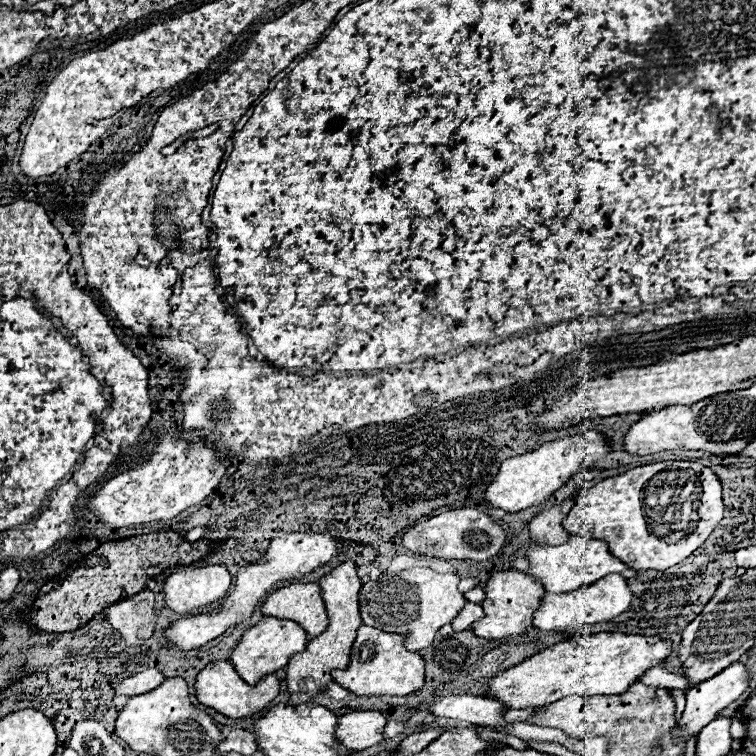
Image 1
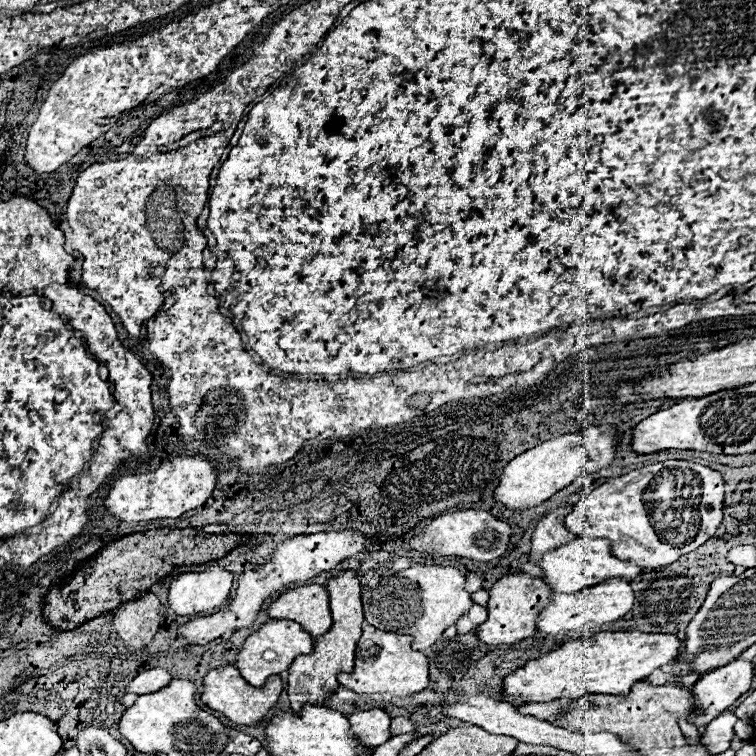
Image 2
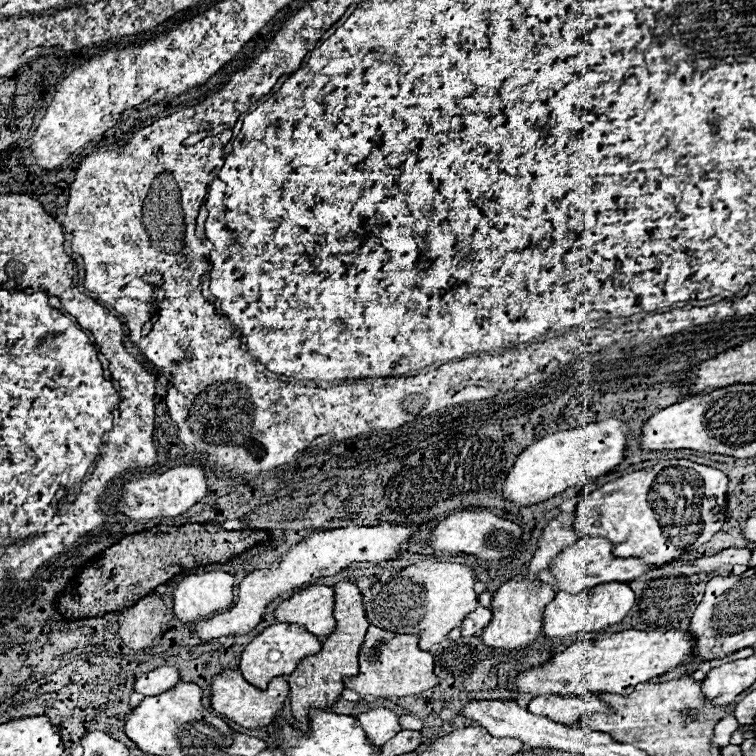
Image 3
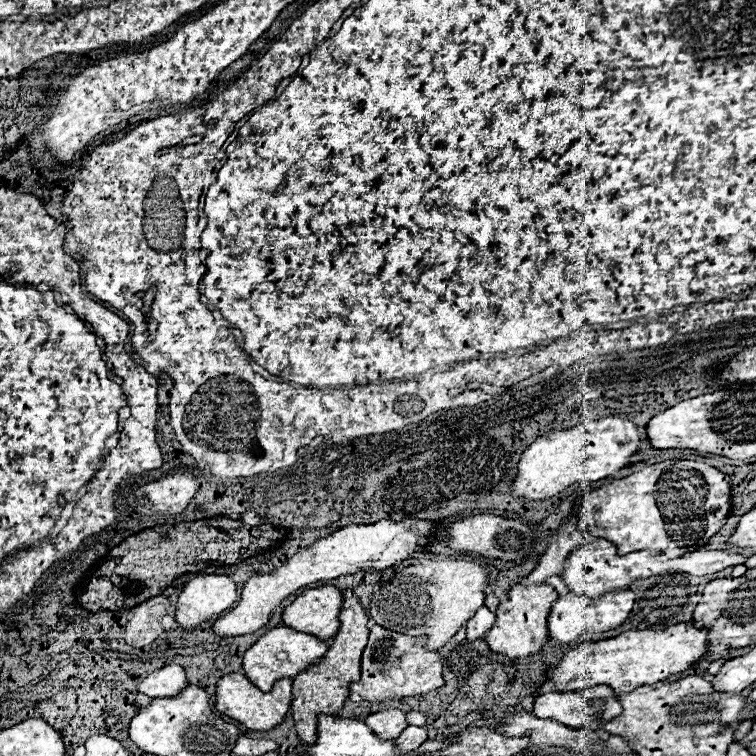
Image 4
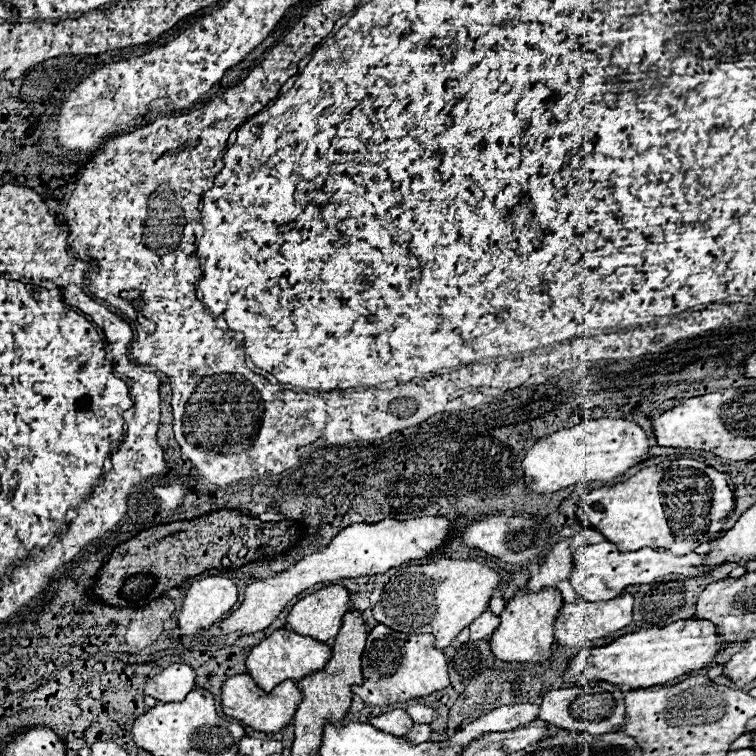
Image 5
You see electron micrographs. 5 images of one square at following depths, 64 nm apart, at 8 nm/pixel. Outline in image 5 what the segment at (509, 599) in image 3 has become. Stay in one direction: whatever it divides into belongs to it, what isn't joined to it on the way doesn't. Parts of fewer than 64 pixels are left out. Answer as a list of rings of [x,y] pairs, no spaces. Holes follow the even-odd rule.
[[[528,588],[518,590],[500,614],[500,626],[490,638],[492,652],[504,662],[542,662],[550,656],[554,642],[554,620],[562,604],[562,594],[556,588],[544,588],[532,592]]]

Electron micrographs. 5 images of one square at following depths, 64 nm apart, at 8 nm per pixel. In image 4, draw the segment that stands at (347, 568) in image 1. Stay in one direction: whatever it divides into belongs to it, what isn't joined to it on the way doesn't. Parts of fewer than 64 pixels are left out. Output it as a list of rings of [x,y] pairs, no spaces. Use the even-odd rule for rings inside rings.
[[[342,590],[342,596],[344,596],[344,602],[342,602],[342,608],[338,614],[340,630],[332,638],[328,652],[314,666],[308,666],[296,678],[292,678],[292,688],[294,688],[292,690],[292,694],[294,694],[292,714],[294,714],[294,722],[296,722],[298,736],[302,740],[302,746],[310,746],[316,740],[318,714],[336,716],[350,694],[348,684],[360,680],[360,656],[362,656],[366,638],[368,638],[368,628],[366,628],[368,616],[354,592]]]

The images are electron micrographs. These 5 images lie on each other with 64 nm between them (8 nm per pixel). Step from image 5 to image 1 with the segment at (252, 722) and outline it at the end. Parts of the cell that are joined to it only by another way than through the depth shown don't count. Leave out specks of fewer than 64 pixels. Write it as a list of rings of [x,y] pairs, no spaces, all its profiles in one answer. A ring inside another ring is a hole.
[[[218,660],[218,662],[210,662],[198,676],[196,676],[196,684],[194,684],[194,690],[196,690],[196,698],[200,704],[208,706],[208,708],[214,708],[216,712],[228,716],[228,718],[248,718],[252,714],[258,714],[262,712],[276,696],[278,696],[278,690],[280,690],[280,682],[276,676],[264,676],[258,680],[256,686],[250,686],[246,684],[238,674],[236,670],[232,668],[230,662],[226,660]]]

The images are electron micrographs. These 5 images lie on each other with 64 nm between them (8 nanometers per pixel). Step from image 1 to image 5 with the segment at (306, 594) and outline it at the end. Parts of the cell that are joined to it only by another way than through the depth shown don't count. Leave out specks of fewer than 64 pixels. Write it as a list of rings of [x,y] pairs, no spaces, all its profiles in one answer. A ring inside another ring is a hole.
[[[328,586],[304,596],[288,614],[288,626],[294,632],[326,642],[334,638],[348,610],[348,592],[342,586]]]

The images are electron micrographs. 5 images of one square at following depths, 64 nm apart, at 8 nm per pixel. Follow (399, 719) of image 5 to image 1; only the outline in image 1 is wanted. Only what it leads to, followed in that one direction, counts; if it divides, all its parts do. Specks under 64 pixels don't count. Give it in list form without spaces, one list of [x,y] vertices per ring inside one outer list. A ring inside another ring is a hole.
[[[354,710],[350,714],[340,716],[334,738],[350,752],[366,750],[378,742],[382,742],[382,730],[386,726],[386,718],[378,710]]]

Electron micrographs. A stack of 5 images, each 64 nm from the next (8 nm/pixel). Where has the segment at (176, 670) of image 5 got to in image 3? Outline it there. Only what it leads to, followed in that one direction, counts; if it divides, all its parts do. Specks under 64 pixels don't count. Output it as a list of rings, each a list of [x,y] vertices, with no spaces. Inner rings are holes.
[[[160,666],[160,668],[154,668],[152,672],[146,672],[140,676],[134,682],[134,692],[140,692],[144,696],[160,694],[164,690],[170,690],[176,682],[180,682],[178,672],[172,666]]]

